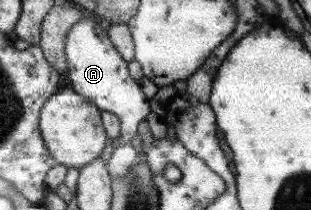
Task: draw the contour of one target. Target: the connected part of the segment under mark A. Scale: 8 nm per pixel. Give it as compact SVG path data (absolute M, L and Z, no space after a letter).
M95 16L83 19L73 30L71 30L68 46L68 60L70 61L71 87L79 94L87 97L87 100L94 102L103 112L115 114L120 121L119 147L113 150L113 154L107 163L110 176L121 177L129 175L131 167L139 163L137 157L139 152L131 145L131 139L137 135L139 123L149 115L149 101L143 95L141 83L137 83L127 69L127 63L113 46L109 34L100 23L97 23Z

